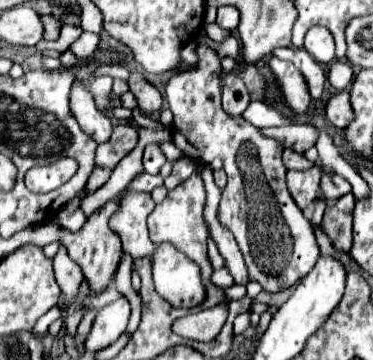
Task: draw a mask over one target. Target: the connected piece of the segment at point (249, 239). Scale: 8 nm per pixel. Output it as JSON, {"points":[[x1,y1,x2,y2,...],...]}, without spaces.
{"points":[[199,45,197,53,199,65,195,71,173,75,165,87,169,109,173,111,173,143,195,161,207,163,207,157,223,159,227,187,221,193,219,223,233,233,247,263,249,281,257,281,267,293,289,289,313,269,319,245,311,223,287,191,287,169,281,161,283,145,263,137,243,117,225,115,221,107,221,61,205,45]]}

